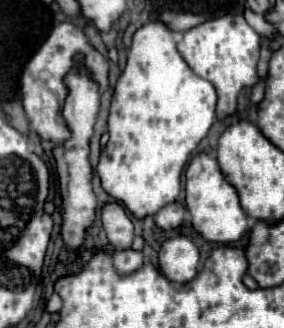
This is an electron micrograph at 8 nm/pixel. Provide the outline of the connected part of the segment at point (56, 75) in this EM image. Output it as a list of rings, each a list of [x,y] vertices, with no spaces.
[[[59,22],[51,30],[49,38],[43,42],[43,46],[37,50],[37,54],[29,60],[29,64],[23,70],[21,76],[21,94],[23,94],[23,108],[27,112],[31,128],[43,138],[51,140],[55,144],[67,140],[67,126],[61,118],[61,108],[63,108],[63,98],[65,98],[65,86],[63,86],[63,76],[71,68],[73,54],[85,54],[85,66],[95,74],[95,80],[101,86],[101,92],[107,90],[107,74],[109,74],[109,64],[107,58],[103,58],[91,44],[89,38],[71,22]]]

